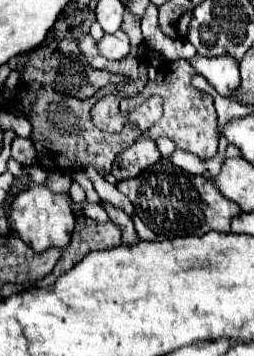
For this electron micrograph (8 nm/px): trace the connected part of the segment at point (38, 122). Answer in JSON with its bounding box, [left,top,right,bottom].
[31,87,163,173]

